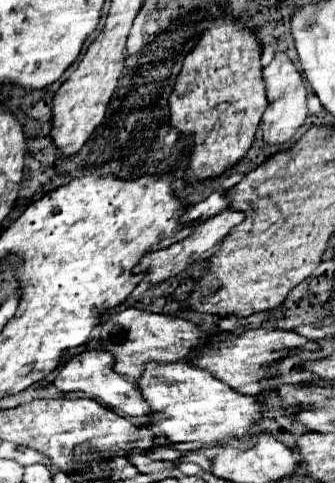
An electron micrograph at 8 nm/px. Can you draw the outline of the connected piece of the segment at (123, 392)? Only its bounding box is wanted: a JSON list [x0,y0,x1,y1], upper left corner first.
[53,351,147,415]

